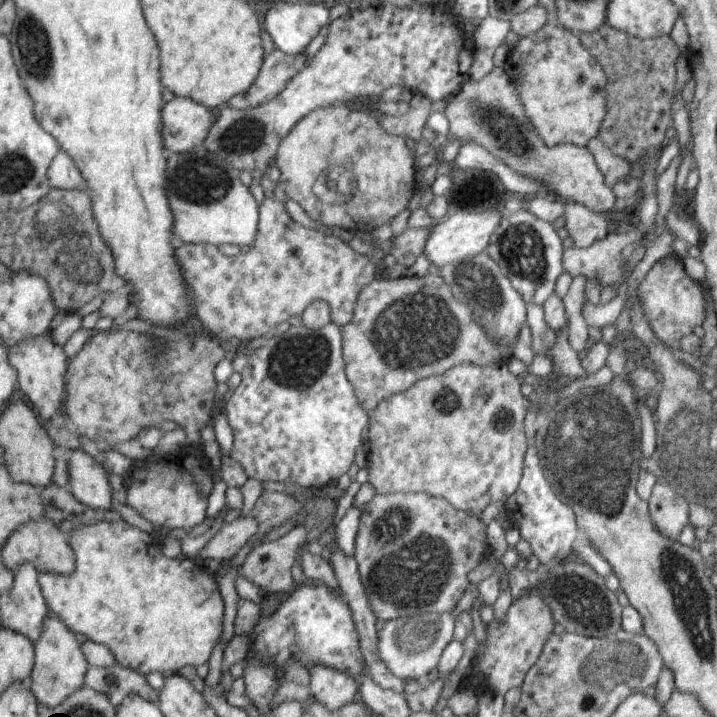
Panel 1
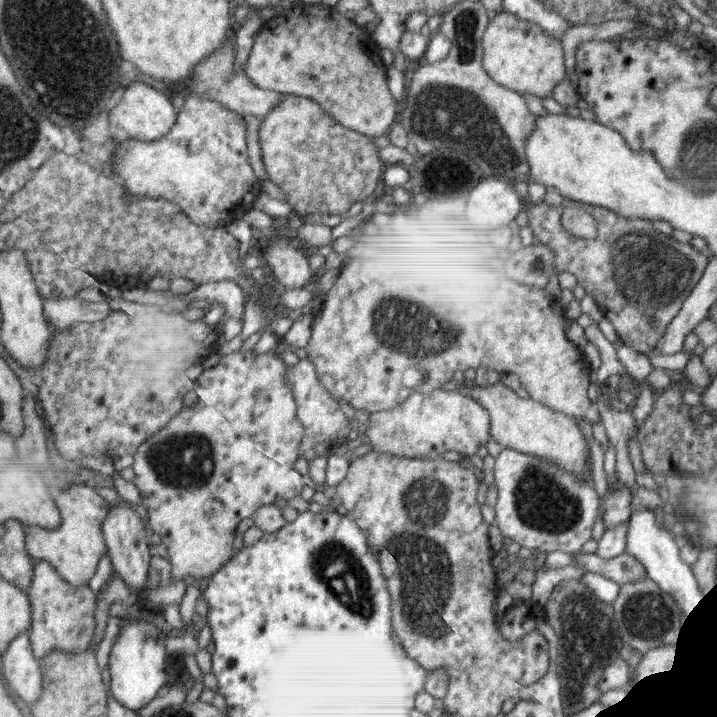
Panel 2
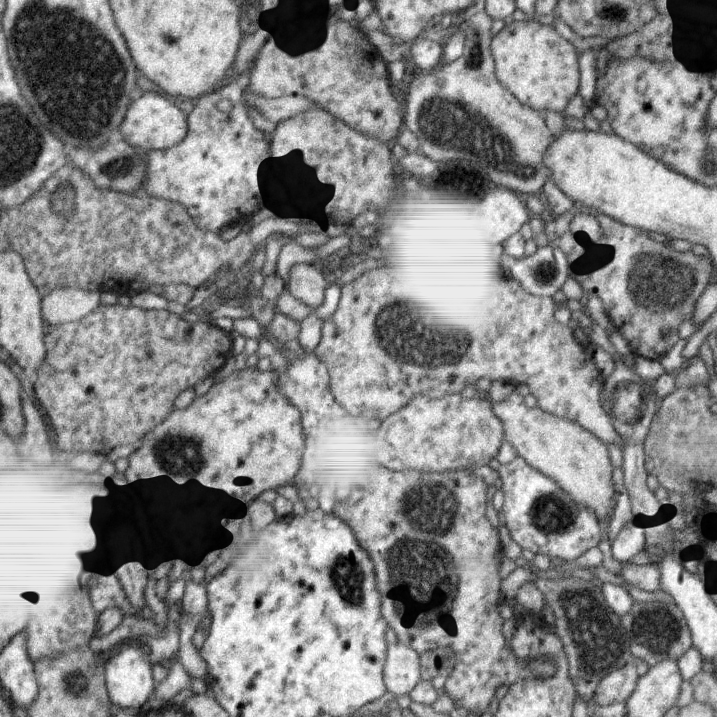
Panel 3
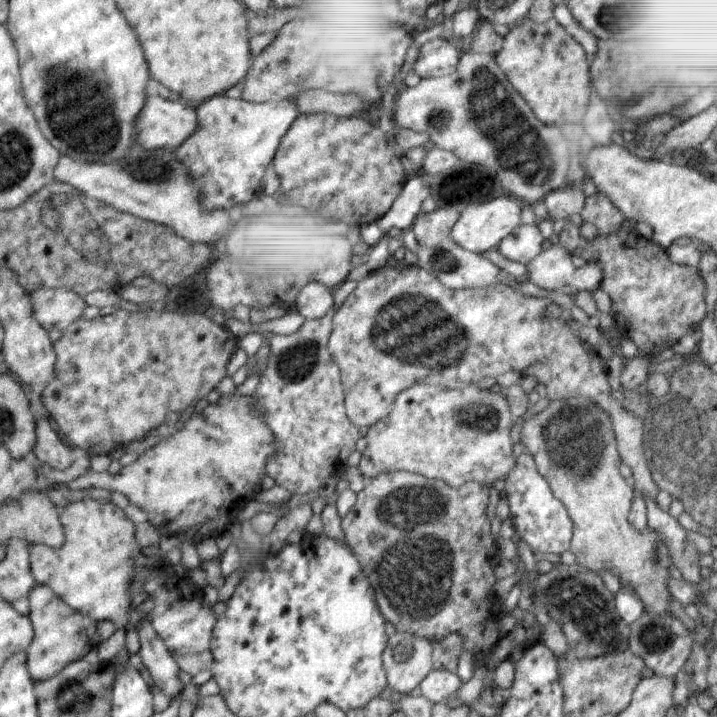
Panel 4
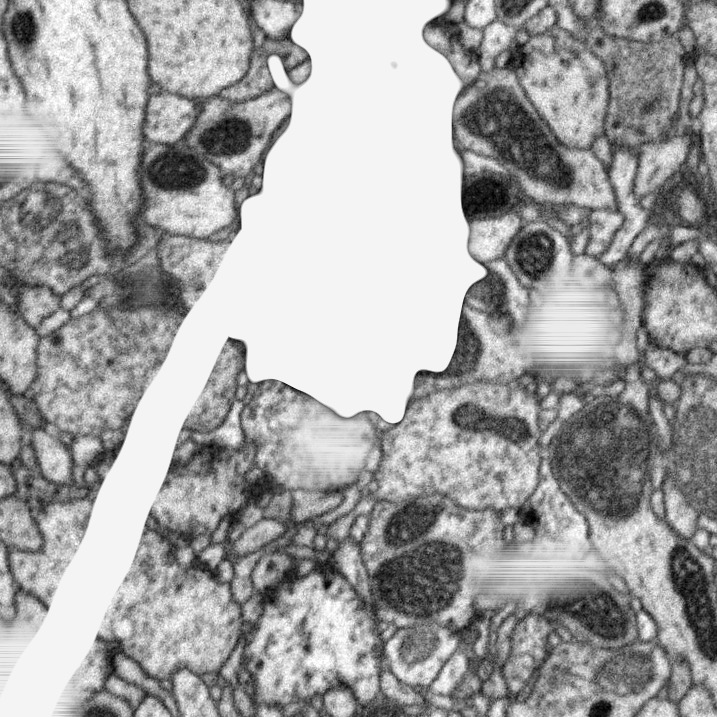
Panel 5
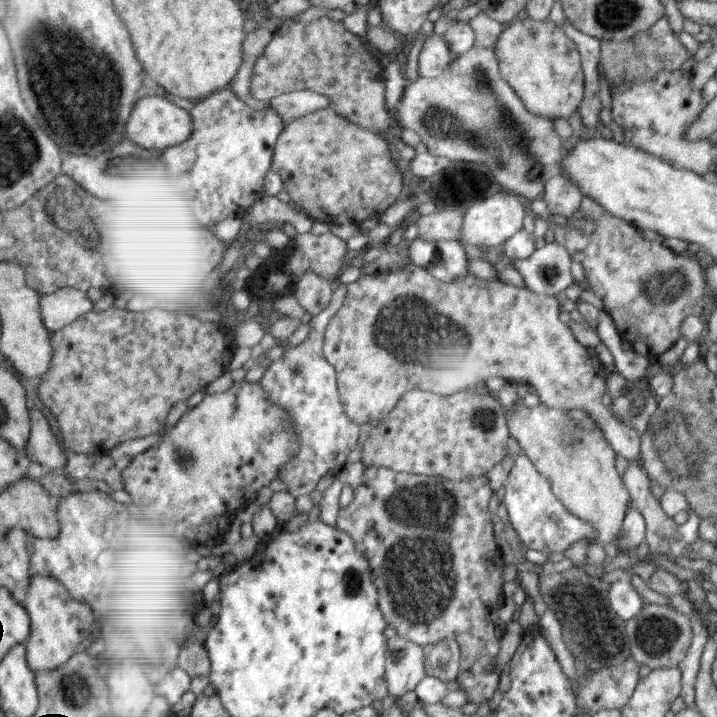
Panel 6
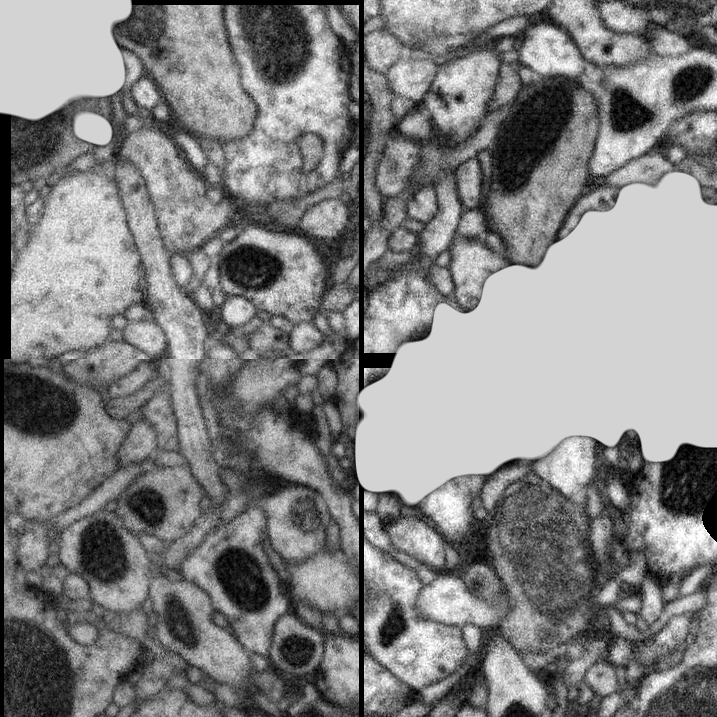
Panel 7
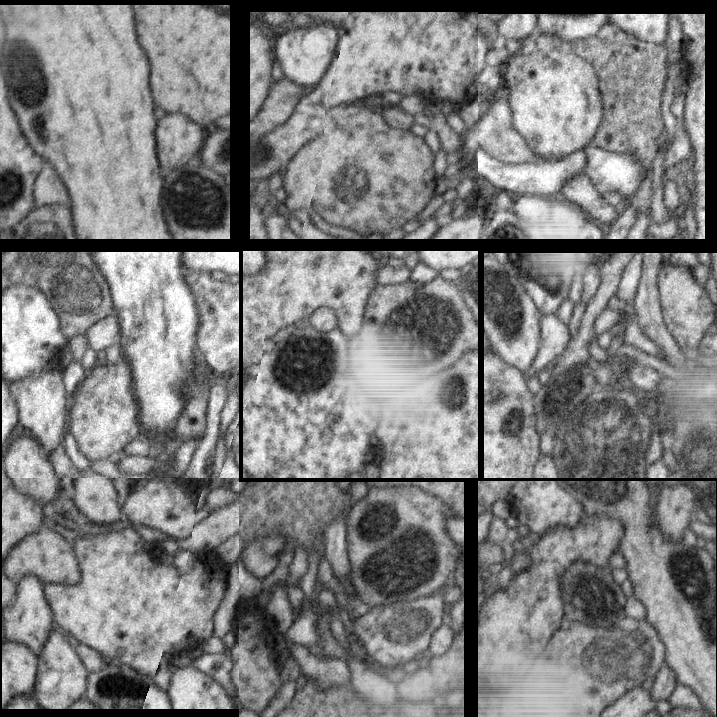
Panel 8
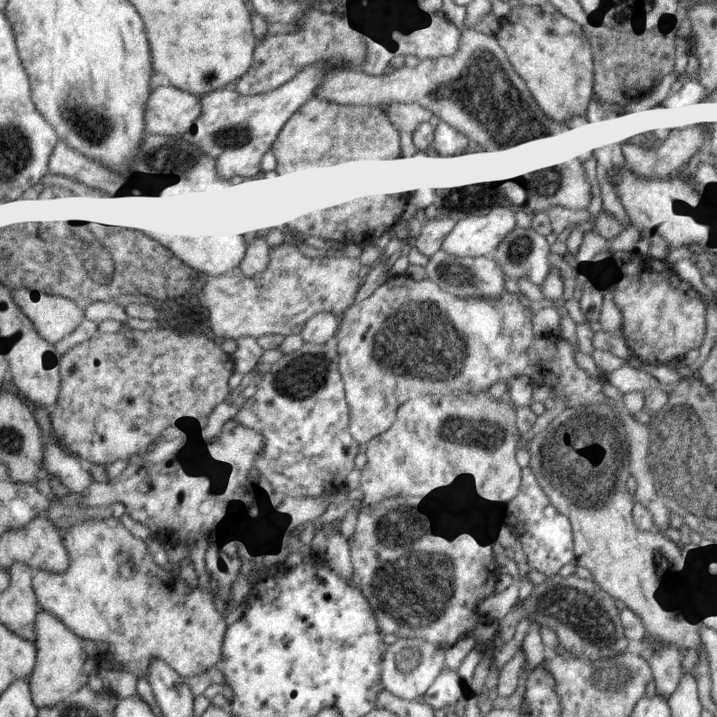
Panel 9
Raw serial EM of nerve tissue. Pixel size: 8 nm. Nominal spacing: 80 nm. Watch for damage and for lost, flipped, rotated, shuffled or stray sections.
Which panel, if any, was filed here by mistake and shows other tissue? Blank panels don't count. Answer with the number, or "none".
7

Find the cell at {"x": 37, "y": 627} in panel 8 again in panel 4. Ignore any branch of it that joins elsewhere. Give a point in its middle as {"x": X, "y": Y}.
{"x": 13, "y": 578}

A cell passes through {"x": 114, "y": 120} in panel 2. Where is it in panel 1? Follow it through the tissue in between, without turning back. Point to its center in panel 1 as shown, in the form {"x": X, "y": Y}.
{"x": 187, "y": 123}

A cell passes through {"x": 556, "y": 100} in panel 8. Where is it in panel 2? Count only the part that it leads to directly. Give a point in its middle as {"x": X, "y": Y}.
{"x": 518, "y": 55}

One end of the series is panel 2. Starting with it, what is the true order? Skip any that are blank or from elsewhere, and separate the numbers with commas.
2, 3, 6, 4, 9, 5, 1, 8

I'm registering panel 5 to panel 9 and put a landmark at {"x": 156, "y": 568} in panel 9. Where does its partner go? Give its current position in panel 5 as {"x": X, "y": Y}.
{"x": 173, "y": 564}

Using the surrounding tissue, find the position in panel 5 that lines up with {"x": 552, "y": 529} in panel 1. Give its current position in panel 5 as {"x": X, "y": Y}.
{"x": 568, "y": 537}

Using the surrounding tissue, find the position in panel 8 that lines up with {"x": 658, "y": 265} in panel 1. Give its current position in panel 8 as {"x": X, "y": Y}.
{"x": 667, "y": 267}

